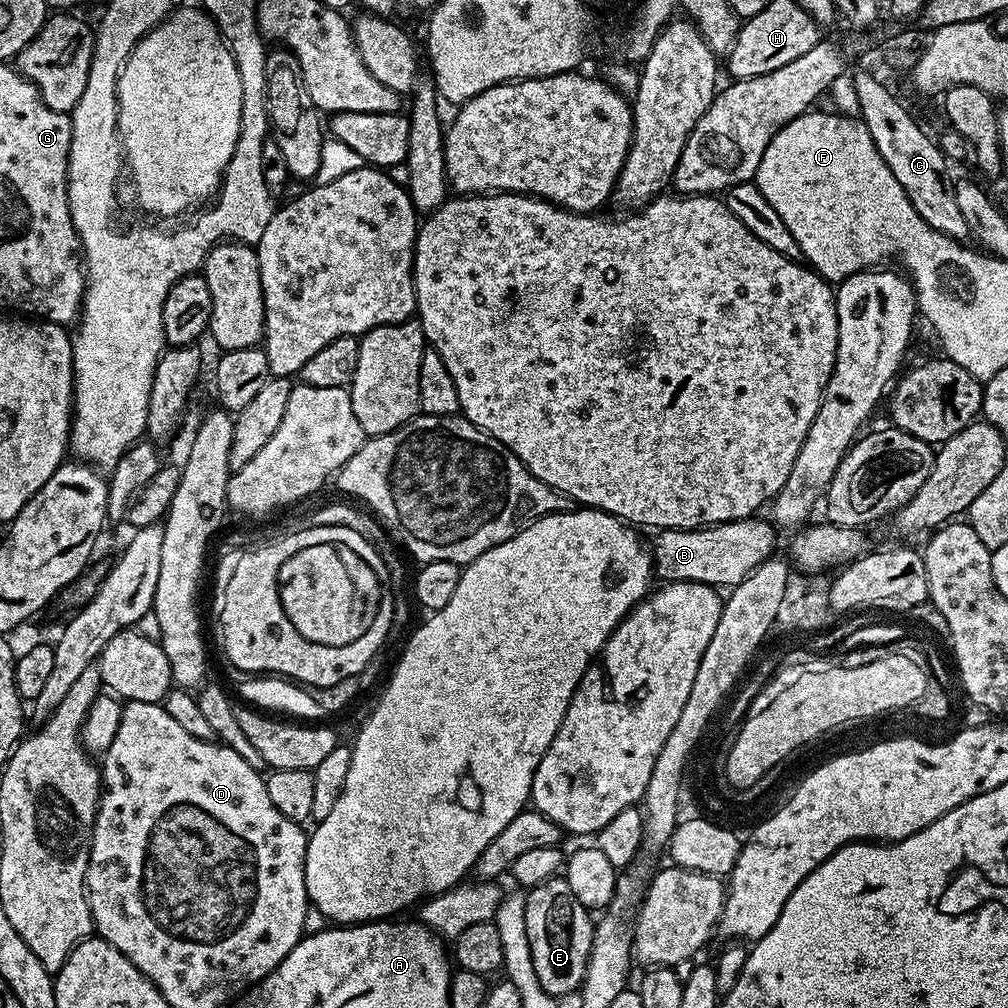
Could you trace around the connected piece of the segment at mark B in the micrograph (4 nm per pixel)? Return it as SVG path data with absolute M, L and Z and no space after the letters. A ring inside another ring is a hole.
M749 518L712 524L709 528L662 528L650 540L654 572L661 581L693 580L699 584L741 584L776 548L777 529L767 519Z

